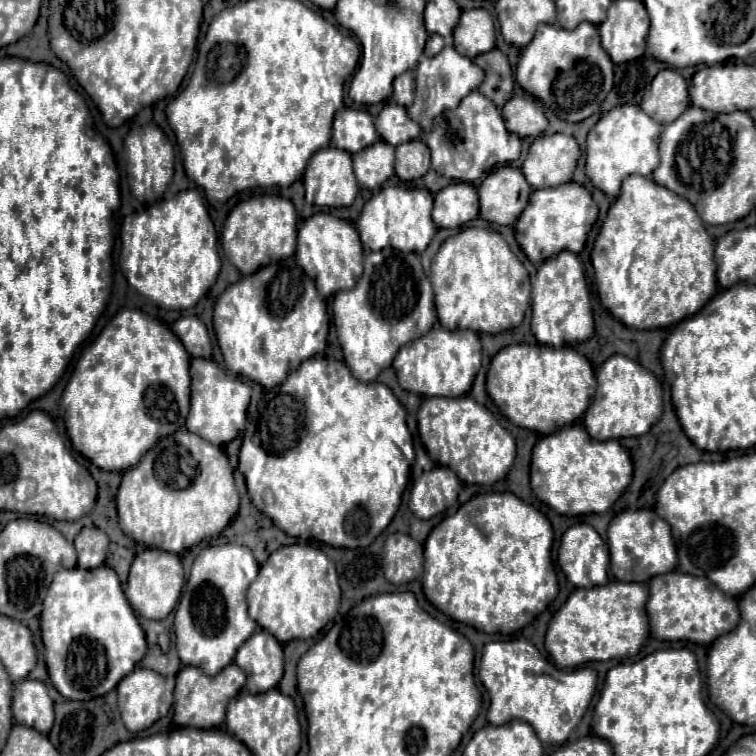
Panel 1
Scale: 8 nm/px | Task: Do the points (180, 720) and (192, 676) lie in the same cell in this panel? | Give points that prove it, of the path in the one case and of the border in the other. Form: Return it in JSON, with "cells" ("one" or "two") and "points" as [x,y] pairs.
{"cells":"one","points":[[179,707]]}

